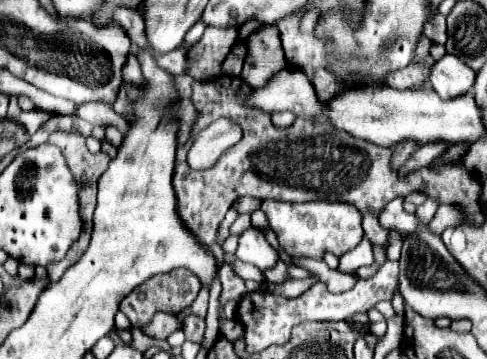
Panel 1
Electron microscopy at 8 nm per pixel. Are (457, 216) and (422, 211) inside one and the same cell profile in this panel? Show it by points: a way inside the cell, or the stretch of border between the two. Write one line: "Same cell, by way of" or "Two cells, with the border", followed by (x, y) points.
Two cells, with the border (428, 225), (428, 223), (433, 219), (433, 216), (435, 215), (438, 207), (441, 204)

